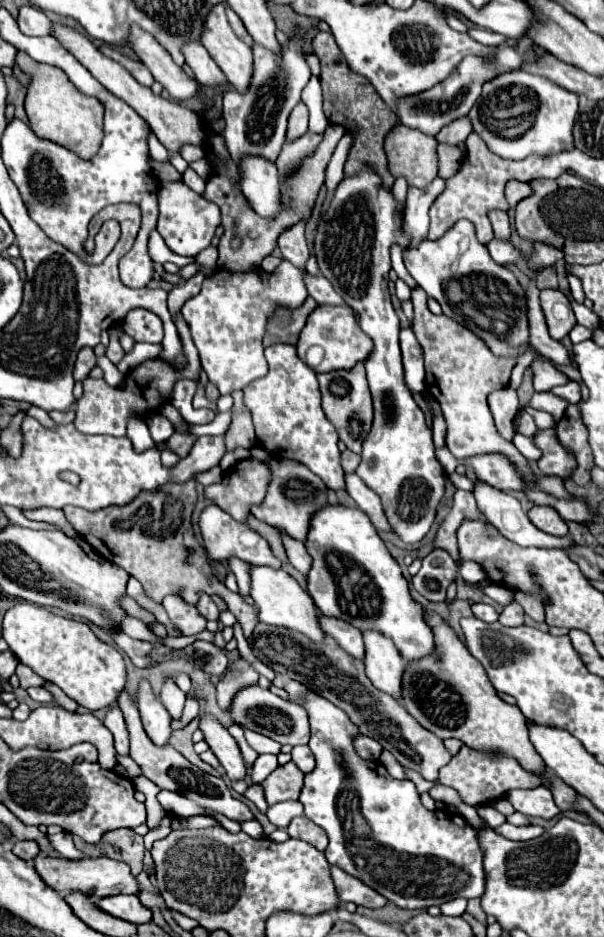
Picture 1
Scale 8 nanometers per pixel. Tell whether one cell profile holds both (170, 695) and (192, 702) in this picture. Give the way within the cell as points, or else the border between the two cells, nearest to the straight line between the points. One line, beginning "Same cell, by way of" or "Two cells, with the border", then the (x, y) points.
Two cells, with the border (173, 722), (181, 721), (181, 718), (183, 717), (184, 707), (186, 704), (186, 694)

